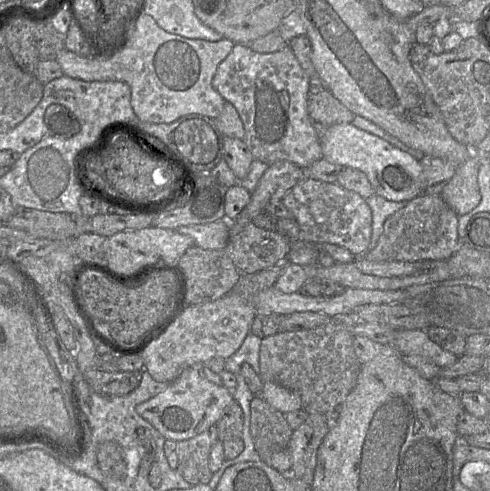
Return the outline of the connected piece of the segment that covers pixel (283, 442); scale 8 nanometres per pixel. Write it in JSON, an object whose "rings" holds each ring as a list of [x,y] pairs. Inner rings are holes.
{"rings":[[[255,396],[251,401],[250,412],[250,433],[260,461],[267,462],[273,454],[288,450],[293,430],[284,414],[260,396]]]}

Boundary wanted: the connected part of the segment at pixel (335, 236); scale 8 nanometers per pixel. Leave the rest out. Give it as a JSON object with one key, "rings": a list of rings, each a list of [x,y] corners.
{"rings":[[[305,178],[284,195],[282,202],[293,213],[299,225],[299,240],[339,245],[356,257],[367,252],[372,233],[372,211],[360,194],[340,186],[337,182]]]}

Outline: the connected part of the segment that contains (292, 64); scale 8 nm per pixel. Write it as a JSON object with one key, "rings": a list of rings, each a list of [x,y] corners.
{"rings":[[[236,43],[218,66],[212,84],[225,101],[233,104],[238,111],[245,130],[243,140],[254,159],[268,165],[285,160],[307,168],[323,157],[319,134],[313,127],[307,110],[310,78],[289,46],[277,52],[258,53],[246,44]]]}

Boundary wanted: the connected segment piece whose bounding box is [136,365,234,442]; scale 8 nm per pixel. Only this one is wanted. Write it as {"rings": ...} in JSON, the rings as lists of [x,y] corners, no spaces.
{"rings":[[[194,365],[185,369],[168,388],[155,397],[136,407],[136,412],[153,425],[167,440],[179,442],[195,437],[210,426],[217,424],[224,410],[234,401],[232,391],[222,385],[209,381],[203,373],[203,365]]]}

